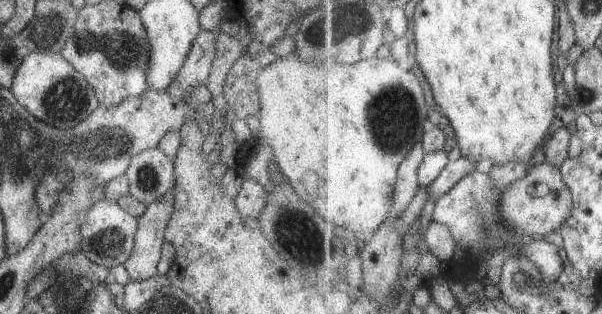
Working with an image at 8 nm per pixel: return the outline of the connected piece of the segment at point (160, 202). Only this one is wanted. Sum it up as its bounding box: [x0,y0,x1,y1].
[124,190,175,281]

